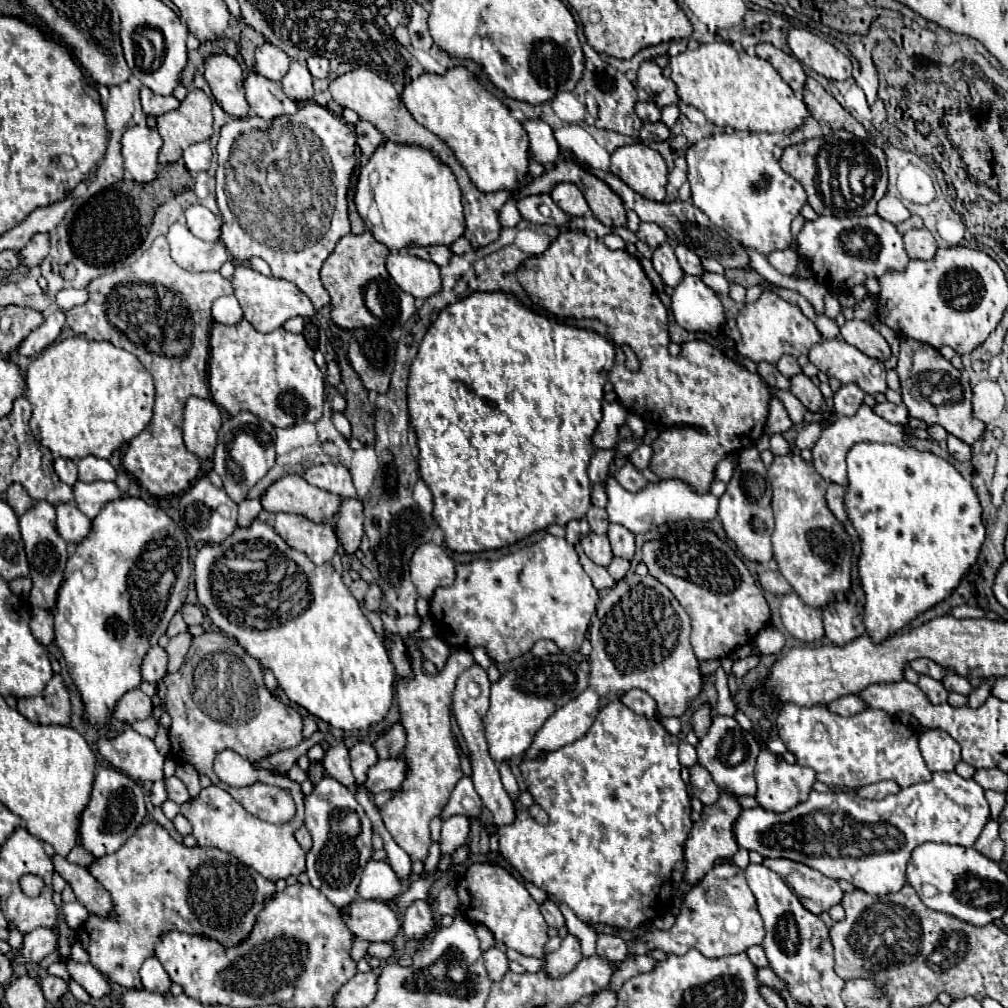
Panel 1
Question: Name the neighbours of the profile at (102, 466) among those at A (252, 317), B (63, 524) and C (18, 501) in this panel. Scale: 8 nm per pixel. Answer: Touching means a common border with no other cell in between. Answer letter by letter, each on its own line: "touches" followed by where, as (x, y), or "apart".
A: apart
B: apart
C: apart

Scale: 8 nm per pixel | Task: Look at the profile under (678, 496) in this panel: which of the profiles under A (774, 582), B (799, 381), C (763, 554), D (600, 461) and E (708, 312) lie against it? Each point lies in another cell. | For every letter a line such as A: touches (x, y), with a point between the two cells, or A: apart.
A: apart
B: apart
C: touches (717, 509)
D: touches (607, 476)
E: apart

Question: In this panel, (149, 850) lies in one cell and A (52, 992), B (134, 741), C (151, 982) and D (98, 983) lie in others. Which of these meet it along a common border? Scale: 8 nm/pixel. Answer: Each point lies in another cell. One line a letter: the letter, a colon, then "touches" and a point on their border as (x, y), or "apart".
A: apart
B: apart
C: touches (140, 968)
D: touches (99, 971)

